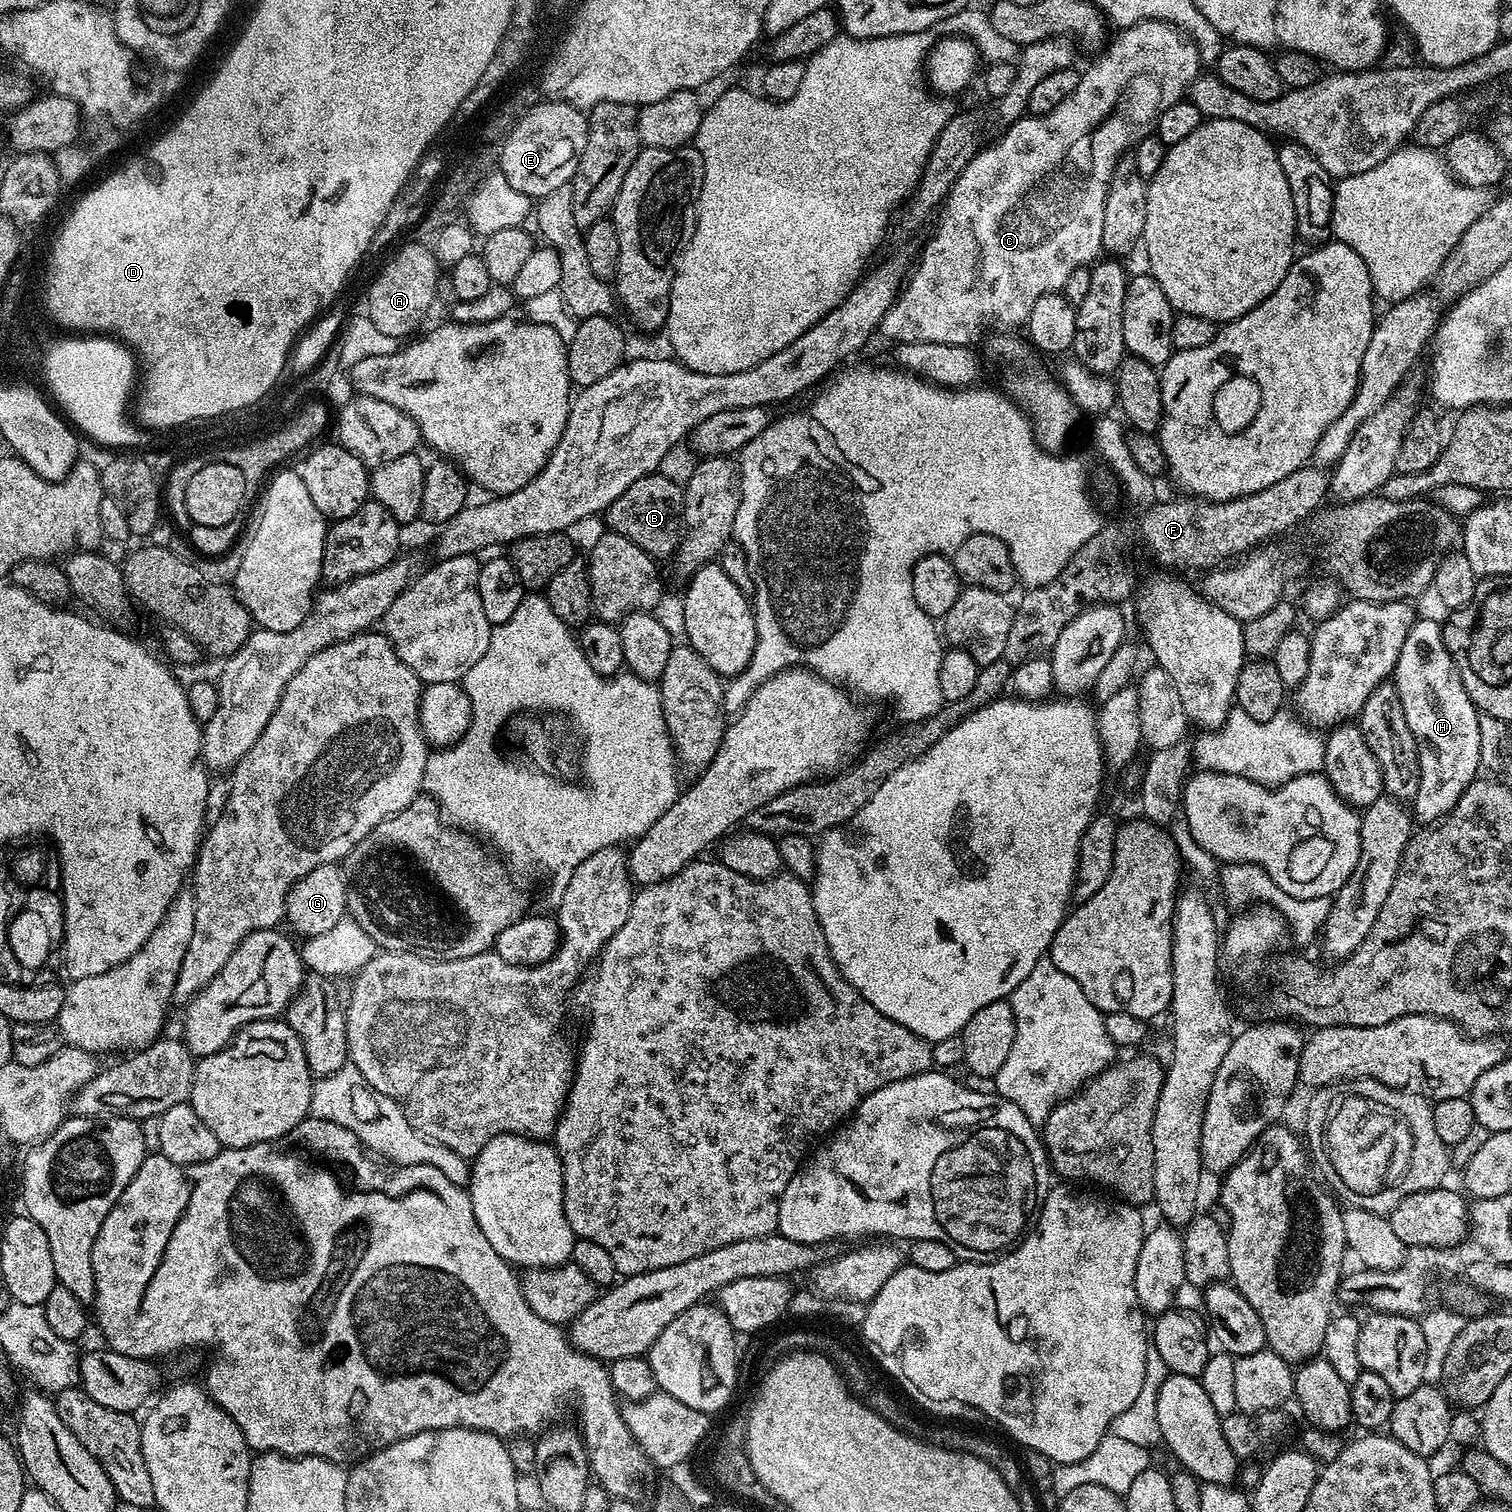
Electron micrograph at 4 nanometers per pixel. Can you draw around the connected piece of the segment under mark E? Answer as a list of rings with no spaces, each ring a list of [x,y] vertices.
[[[545,99],[533,106],[524,116],[521,116],[503,137],[500,148],[500,164],[498,171],[506,176],[511,186],[531,198],[541,198],[558,186],[569,183],[578,170],[578,162],[582,158],[582,150],[586,150],[586,134],[588,133],[588,117],[579,108],[561,100]]]

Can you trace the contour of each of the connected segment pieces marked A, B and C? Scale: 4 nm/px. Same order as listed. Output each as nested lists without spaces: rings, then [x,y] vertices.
[[[403,244],[395,249],[397,252],[385,262],[384,269],[369,286],[366,308],[366,315],[382,334],[397,338],[411,337],[411,332],[423,322],[424,315],[437,303],[435,286],[442,276],[442,270],[436,265],[435,254],[426,245]]]
[[[653,474],[638,478],[634,486],[625,490],[612,503],[608,511],[603,513],[607,531],[622,534],[622,538],[630,538],[634,546],[642,546],[646,554],[650,554],[657,562],[675,557],[676,548],[680,544],[682,535],[682,521],[684,518],[684,490],[675,484],[668,476]]]
[[[1144,20],[1123,29],[1119,35],[1121,36],[1112,45],[1109,43],[1099,53],[1101,56],[1088,69],[1083,69],[1074,94],[1070,94],[1070,98],[1066,98],[1062,106],[1058,106],[1053,112],[1047,112],[1045,116],[1026,114],[1021,120],[1014,122],[1014,126],[1005,130],[993,144],[987,144],[972,159],[970,166],[966,166],[966,170],[958,174],[958,182],[954,182],[954,186],[948,192],[948,199],[942,205],[944,217],[940,221],[939,219],[935,221],[936,233],[929,238],[928,245],[925,246],[924,253],[916,264],[916,269],[913,272],[911,269],[894,306],[886,310],[886,318],[882,318],[880,323],[879,331],[885,332],[892,342],[899,341],[902,344],[938,342],[972,346],[983,334],[984,328],[1016,328],[1019,324],[1020,327],[1027,325],[1030,310],[1034,310],[1034,304],[1038,302],[1038,298],[1042,298],[1042,294],[1060,292],[1066,286],[1066,278],[1070,278],[1073,270],[1091,265],[1101,255],[1102,224],[1106,218],[1106,194],[1118,162],[1129,150],[1135,148],[1139,140],[1155,133],[1158,118],[1162,118],[1162,113],[1170,106],[1174,106],[1174,102],[1185,99],[1186,93],[1202,72],[1200,49],[1186,31],[1173,24],[1166,21]]]

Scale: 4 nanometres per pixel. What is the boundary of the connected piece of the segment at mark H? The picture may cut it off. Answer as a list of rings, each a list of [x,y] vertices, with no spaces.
[[[1420,618],[1412,625],[1410,634],[1406,634],[1406,642],[1402,642],[1402,654],[1398,654],[1394,683],[1398,690],[1398,698],[1402,698],[1402,714],[1406,714],[1406,726],[1410,726],[1410,734],[1414,734],[1416,739],[1420,763],[1420,781],[1414,801],[1414,816],[1419,823],[1421,820],[1421,825],[1432,826],[1443,820],[1447,812],[1454,810],[1458,798],[1462,798],[1466,786],[1470,786],[1470,782],[1477,779],[1479,772],[1476,771],[1482,768],[1481,713],[1470,698],[1470,694],[1466,694],[1466,686],[1458,674],[1454,658],[1450,650],[1446,650],[1441,621]]]

